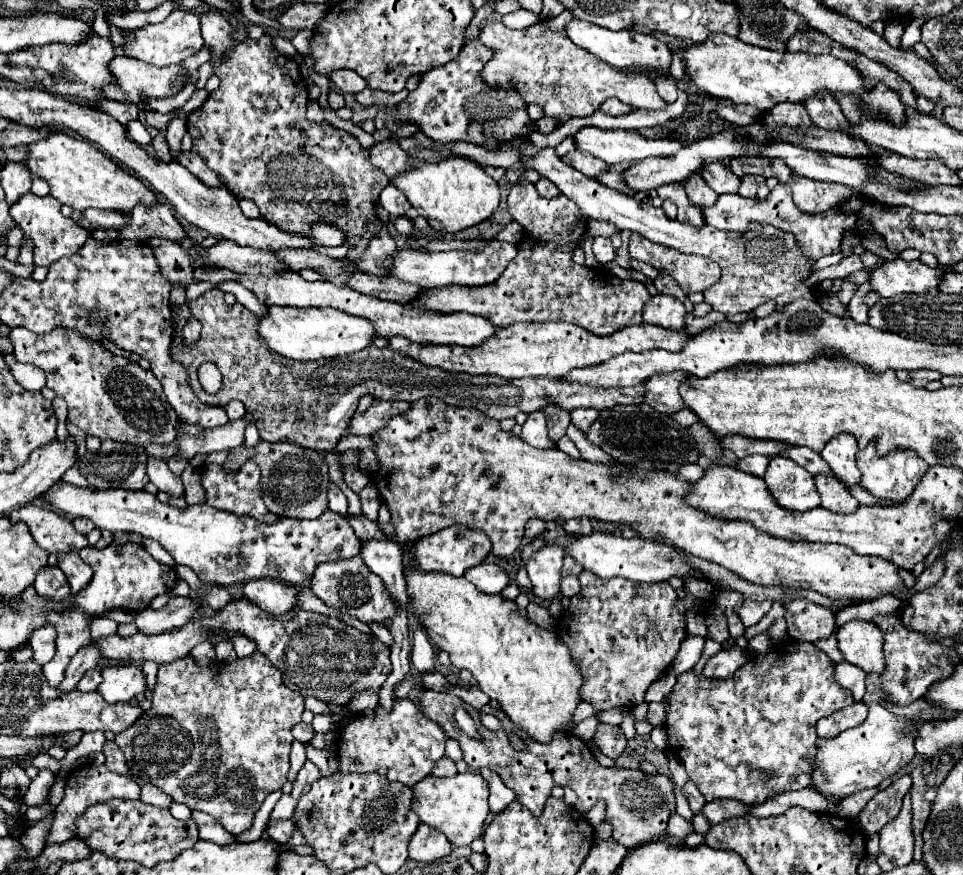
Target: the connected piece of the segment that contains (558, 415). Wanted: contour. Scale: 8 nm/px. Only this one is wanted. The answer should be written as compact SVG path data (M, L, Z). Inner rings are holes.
M549 404L543 412L547 416L547 432L549 432L549 438L553 442L557 442L559 438L565 436L565 430L569 426L569 420L571 420L569 418L569 412L567 410L561 410L561 408L553 406L553 404Z

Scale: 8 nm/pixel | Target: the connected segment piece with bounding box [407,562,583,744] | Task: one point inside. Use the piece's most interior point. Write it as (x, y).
(528, 670)

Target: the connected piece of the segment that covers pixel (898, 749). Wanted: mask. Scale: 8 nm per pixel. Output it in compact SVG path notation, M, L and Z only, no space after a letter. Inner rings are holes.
M881 704L869 706L869 716L863 724L841 732L835 738L819 738L811 762L811 788L821 796L843 800L863 788L875 788L885 778L897 774L915 756L913 726L921 722L897 718Z

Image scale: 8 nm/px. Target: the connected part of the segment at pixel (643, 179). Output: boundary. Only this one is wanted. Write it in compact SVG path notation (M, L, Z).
M725 130L725 132L719 132L719 134L713 134L709 138L703 138L703 140L697 140L697 142L691 142L689 146L683 146L675 156L671 158L649 158L649 160L643 160L643 162L637 162L633 164L631 168L623 170L623 180L625 180L625 186L631 190L631 192L647 192L647 190L655 190L663 184L673 184L673 182L683 182L687 180L687 176L691 176L693 172L699 172L699 168L707 162L717 162L717 160L727 160L727 158L747 158L749 154L743 150L741 144L737 144L733 140L733 132L731 130Z

